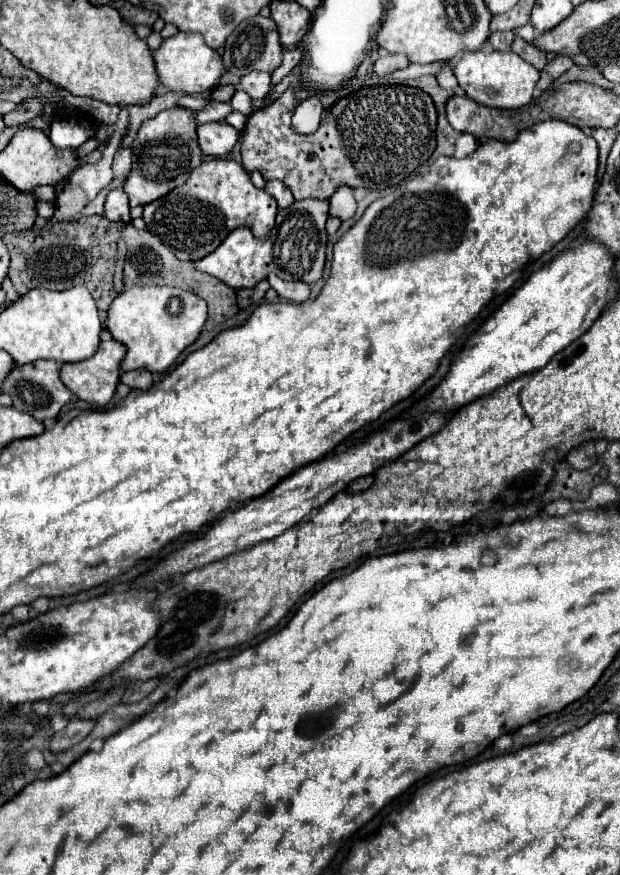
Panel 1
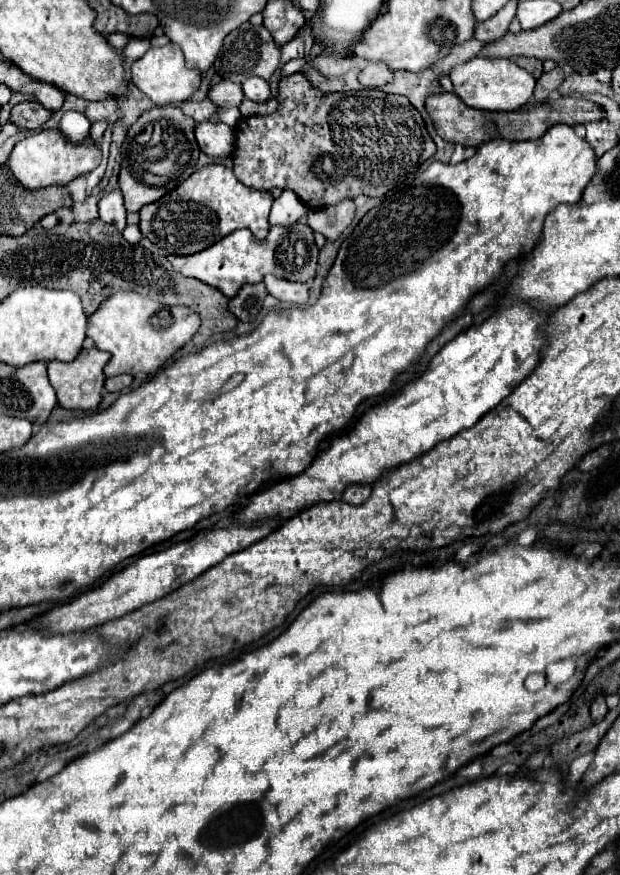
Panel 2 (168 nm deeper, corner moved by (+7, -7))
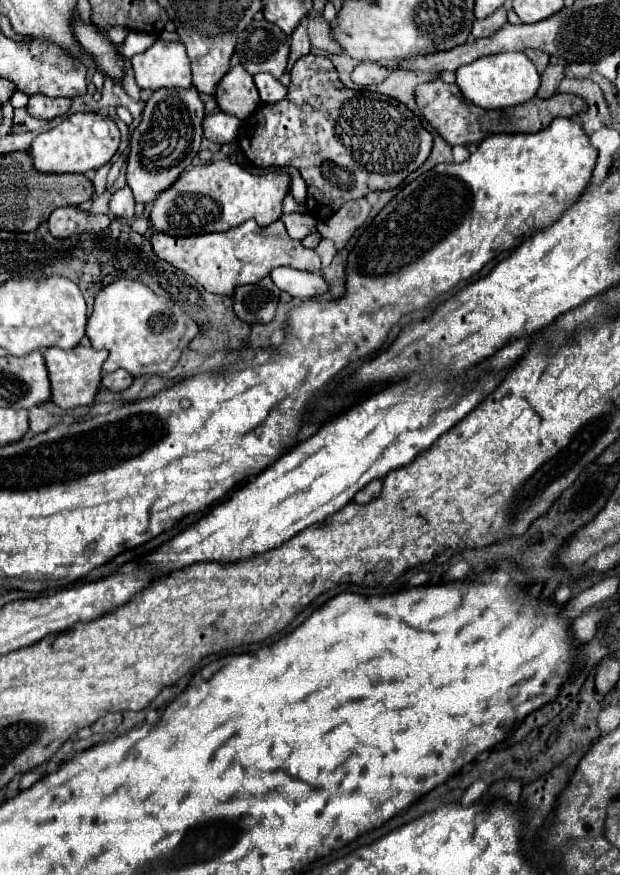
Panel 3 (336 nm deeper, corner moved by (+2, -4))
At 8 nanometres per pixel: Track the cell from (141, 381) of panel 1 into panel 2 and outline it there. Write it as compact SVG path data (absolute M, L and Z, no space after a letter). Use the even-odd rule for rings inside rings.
M121 374L121 376L107 378L105 388L107 388L109 392L121 392L121 390L129 388L129 386L131 386L131 382L133 382L133 376L129 376L129 374Z

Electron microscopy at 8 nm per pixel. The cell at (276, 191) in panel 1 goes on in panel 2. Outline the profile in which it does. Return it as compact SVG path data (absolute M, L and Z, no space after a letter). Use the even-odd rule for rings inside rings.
M283 190L279 194L279 198L275 198L273 208L271 208L271 216L269 222L271 224L283 224L283 226L291 226L297 220L301 220L307 214L307 206L291 192L291 190Z

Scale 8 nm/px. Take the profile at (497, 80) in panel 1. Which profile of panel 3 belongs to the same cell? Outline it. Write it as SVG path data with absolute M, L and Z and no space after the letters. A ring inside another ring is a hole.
M506 51L490 57L480 57L468 65L462 65L456 71L456 85L460 87L464 99L468 99L470 103L482 109L498 109L530 101L540 87L540 75L534 63L524 53Z

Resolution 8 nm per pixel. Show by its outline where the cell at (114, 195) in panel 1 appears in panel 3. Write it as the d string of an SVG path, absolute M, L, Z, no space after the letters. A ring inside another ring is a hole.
M122 187L112 195L110 211L116 217L124 217L124 219L132 219L134 217L134 197L132 197L132 191L128 187Z

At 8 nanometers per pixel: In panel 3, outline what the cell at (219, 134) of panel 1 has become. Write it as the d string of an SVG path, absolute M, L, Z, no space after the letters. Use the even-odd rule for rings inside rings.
M218 111L218 113L204 117L204 137L208 141L228 143L228 141L236 139L238 129L240 129L240 119L228 115L228 113Z

